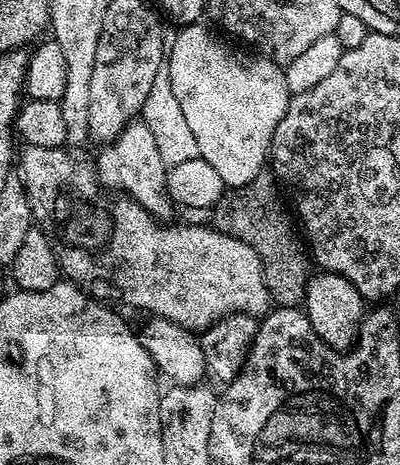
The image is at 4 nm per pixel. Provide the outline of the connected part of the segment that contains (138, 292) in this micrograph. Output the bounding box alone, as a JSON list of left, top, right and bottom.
[17,146,273,333]

